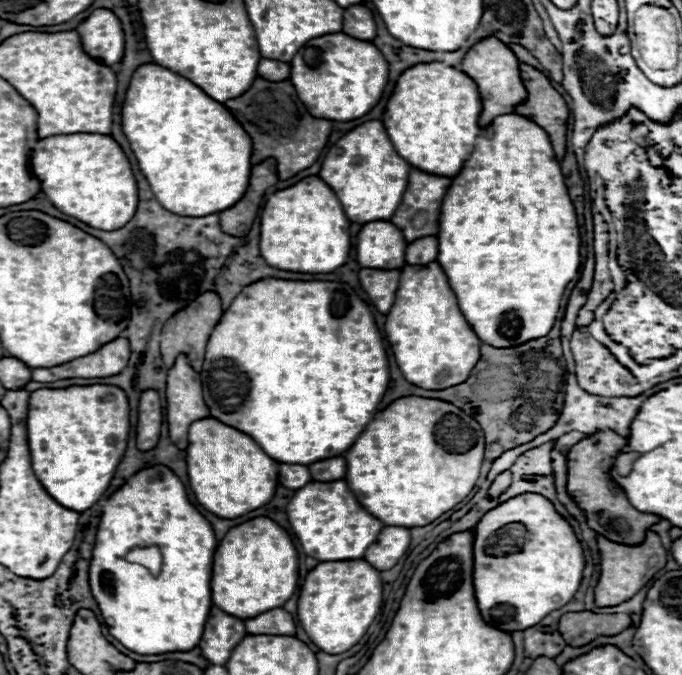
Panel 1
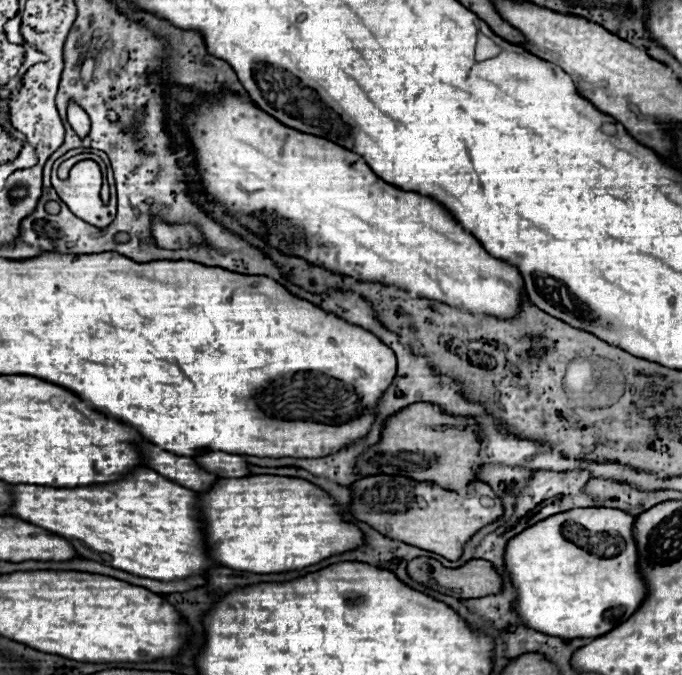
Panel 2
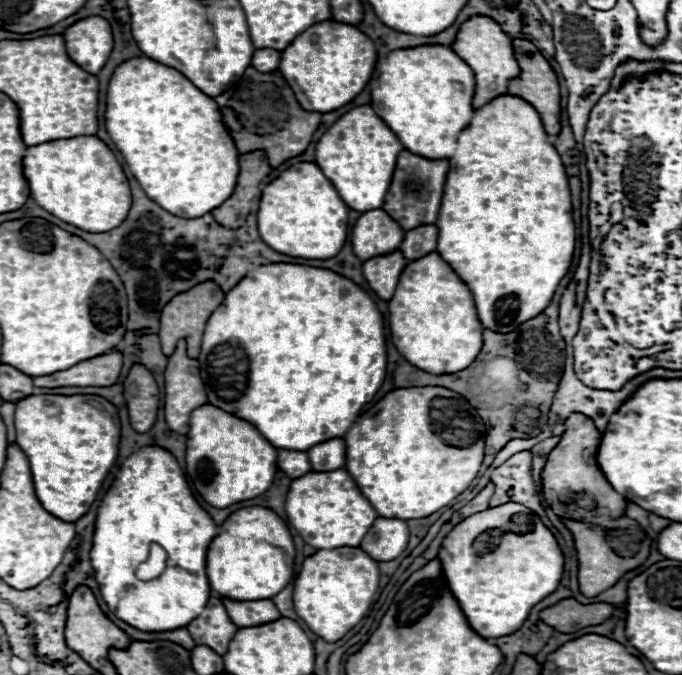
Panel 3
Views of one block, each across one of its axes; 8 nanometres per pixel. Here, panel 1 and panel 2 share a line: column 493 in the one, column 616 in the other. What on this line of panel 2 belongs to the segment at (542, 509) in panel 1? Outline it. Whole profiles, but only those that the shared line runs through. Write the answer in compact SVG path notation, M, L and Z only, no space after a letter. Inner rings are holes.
M574 508L508 540L504 568L518 594L516 616L536 632L560 638L596 638L628 620L646 596L636 572L632 524L634 516L614 508ZM568 524L578 528L570 532Z

